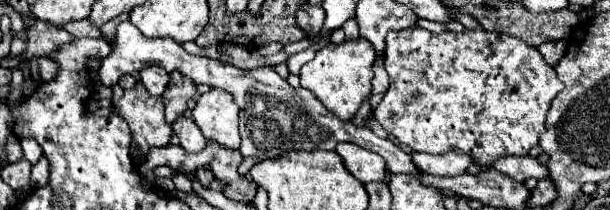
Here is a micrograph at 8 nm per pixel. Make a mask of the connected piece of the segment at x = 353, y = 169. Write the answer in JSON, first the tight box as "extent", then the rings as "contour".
{"extent":[335,142,385,184],"contour":[[[343,142],[335,148],[335,152],[341,156],[345,168],[363,184],[369,184],[369,182],[379,182],[383,180],[385,176],[385,160],[375,154],[375,152],[369,152],[357,144],[349,144],[349,142]]]}

